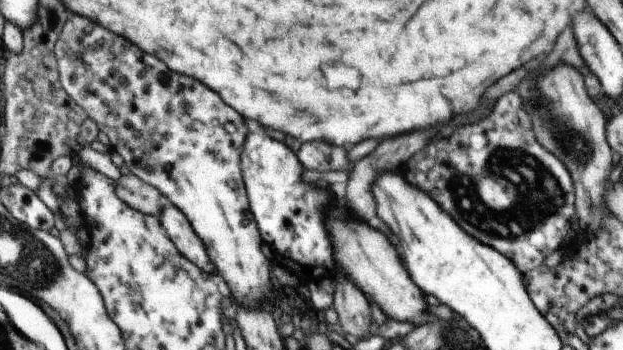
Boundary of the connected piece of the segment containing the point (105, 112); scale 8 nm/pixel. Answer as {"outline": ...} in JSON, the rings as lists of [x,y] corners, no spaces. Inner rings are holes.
{"outline":[[[72,16],[70,22],[64,26],[64,30],[60,33],[60,38],[56,43],[56,56],[58,60],[58,68],[60,72],[60,82],[66,89],[66,92],[76,101],[86,112],[90,118],[97,122],[99,130],[104,132],[109,138],[111,148],[122,156],[124,163],[130,172],[139,176],[144,182],[159,188],[163,194],[171,201],[177,209],[180,210],[187,217],[191,227],[199,235],[199,239],[203,241],[204,248],[207,255],[211,259],[211,263],[215,265],[215,274],[218,274],[224,280],[224,283],[229,289],[230,299],[236,306],[244,306],[244,308],[264,308],[264,306],[272,307],[272,304],[260,304],[262,300],[266,300],[266,296],[270,294],[270,282],[268,282],[268,262],[264,258],[264,254],[260,252],[260,232],[256,225],[255,218],[250,211],[249,198],[247,196],[242,168],[241,168],[241,155],[245,147],[246,140],[246,126],[242,122],[242,118],[228,108],[212,90],[208,90],[204,84],[180,76],[176,72],[172,72],[162,60],[158,60],[156,56],[150,56],[146,52],[142,52],[136,44],[132,44],[130,40],[110,32],[108,28],[100,26],[98,22],[90,20],[90,18],[82,18],[82,16]]]}

